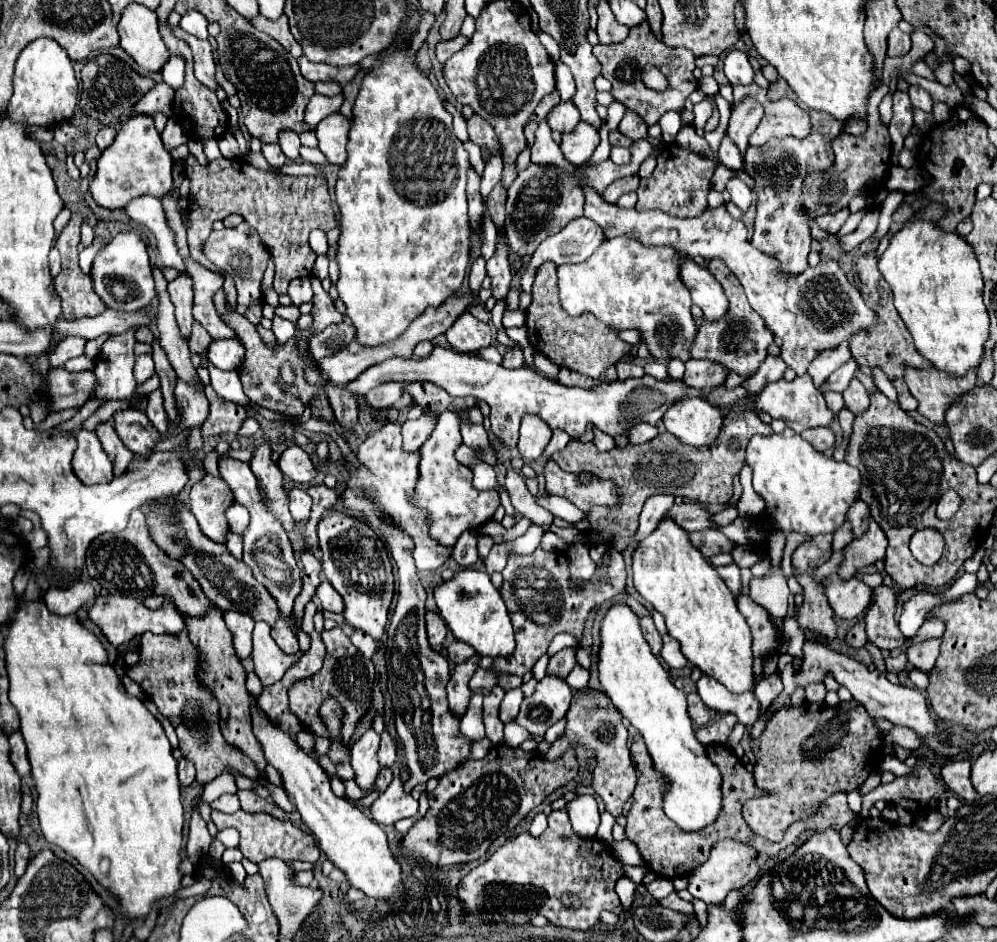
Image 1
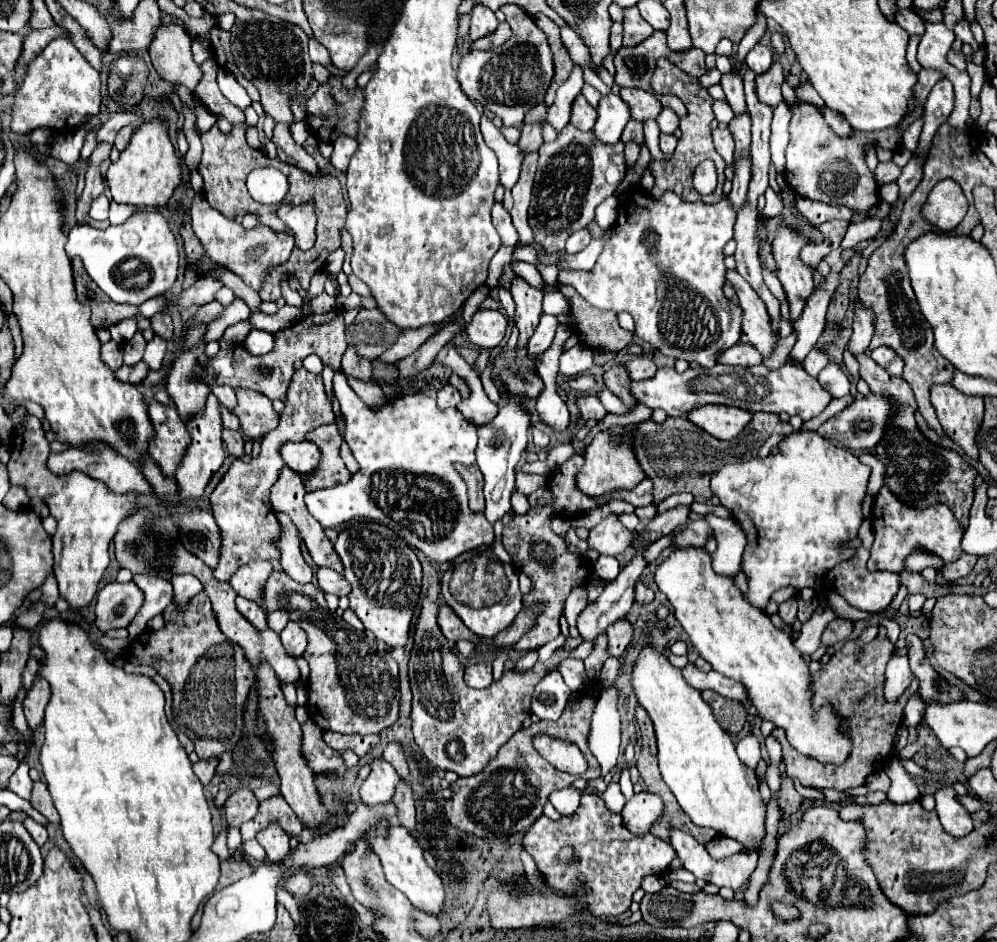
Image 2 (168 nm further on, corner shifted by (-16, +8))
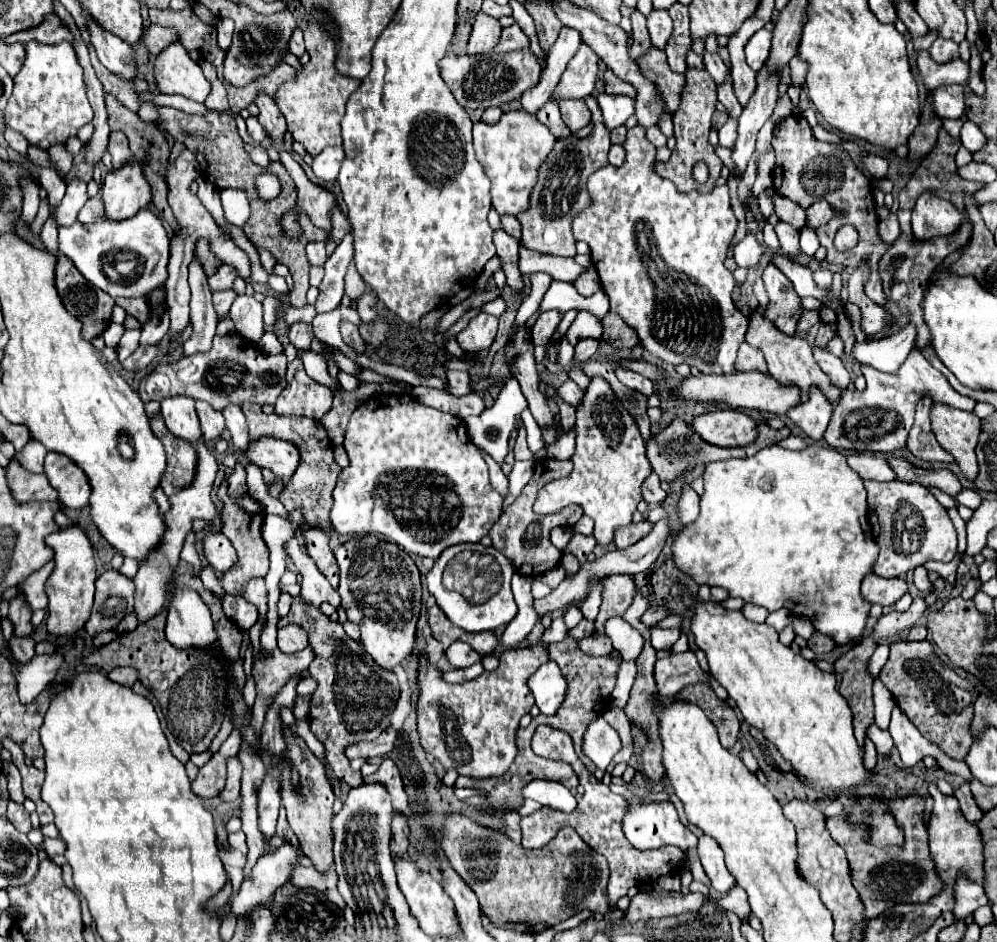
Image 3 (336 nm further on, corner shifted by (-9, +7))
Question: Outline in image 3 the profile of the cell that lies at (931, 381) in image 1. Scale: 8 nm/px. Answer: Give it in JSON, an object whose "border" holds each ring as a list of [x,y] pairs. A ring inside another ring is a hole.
{"border":[[[935,403],[931,407],[931,425],[939,445],[955,457],[961,473],[969,481],[975,481],[979,471],[975,459],[975,445],[981,431],[979,417],[975,417],[971,411]]]}

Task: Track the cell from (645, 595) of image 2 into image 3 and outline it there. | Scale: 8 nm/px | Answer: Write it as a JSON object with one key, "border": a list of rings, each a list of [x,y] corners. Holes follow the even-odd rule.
{"border":[[[609,575],[603,579],[603,593],[601,593],[601,609],[599,609],[599,617],[595,621],[595,631],[601,633],[603,631],[603,623],[609,617],[615,615],[623,615],[625,609],[629,607],[629,603],[633,601],[635,595],[635,585],[633,585],[633,577],[631,575]]]}

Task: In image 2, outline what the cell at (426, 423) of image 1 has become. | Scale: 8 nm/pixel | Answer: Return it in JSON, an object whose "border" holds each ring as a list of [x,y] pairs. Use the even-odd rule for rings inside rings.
{"border":[[[446,384],[444,388],[438,390],[438,406],[440,406],[440,410],[454,408],[454,406],[458,406],[458,402],[460,402],[460,394],[450,384]]]}

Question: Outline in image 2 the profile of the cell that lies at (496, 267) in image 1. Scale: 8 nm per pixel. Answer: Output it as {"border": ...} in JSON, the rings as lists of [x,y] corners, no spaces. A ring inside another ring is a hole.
{"border":[[[514,276],[510,280],[510,294],[516,304],[516,314],[514,314],[514,324],[520,330],[520,340],[518,348],[524,348],[528,344],[528,338],[532,336],[540,314],[542,314],[542,290],[532,290],[532,286],[520,278]]]}

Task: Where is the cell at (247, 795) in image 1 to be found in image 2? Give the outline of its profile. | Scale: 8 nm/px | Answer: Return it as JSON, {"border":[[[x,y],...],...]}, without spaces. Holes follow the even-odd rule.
{"border":[[[272,796],[264,802],[260,802],[260,810],[262,806],[270,806],[272,810],[272,818],[286,830],[286,832],[292,832],[292,834],[300,834],[304,830],[302,822],[296,818],[294,810],[288,806],[288,802],[284,800],[284,796]]]}

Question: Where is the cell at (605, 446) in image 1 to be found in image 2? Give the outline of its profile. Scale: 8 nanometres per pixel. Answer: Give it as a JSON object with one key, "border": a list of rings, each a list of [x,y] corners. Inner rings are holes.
{"border":[[[588,396],[588,398],[578,400],[578,408],[580,408],[584,420],[604,420],[604,416],[606,416],[606,410],[596,396]]]}

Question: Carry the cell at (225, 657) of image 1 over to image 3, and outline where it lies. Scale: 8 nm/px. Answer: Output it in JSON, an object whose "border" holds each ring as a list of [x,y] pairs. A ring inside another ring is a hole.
{"border":[[[285,729],[285,735],[287,735],[287,751],[285,755],[289,757],[287,761],[299,771],[301,775],[301,795],[305,799],[299,799],[299,795],[293,791],[293,787],[289,787],[289,769],[283,769],[283,775],[281,775],[281,799],[283,799],[283,807],[287,809],[287,819],[289,819],[289,825],[293,829],[293,833],[297,835],[299,843],[301,843],[301,851],[311,859],[313,867],[319,871],[319,873],[325,873],[331,865],[333,865],[333,833],[331,833],[331,817],[333,817],[333,801],[335,801],[335,795],[333,795],[333,787],[325,775],[325,767],[319,759],[313,757],[313,753],[309,751],[309,747],[305,745],[305,741],[301,737],[297,737],[291,729]]]}

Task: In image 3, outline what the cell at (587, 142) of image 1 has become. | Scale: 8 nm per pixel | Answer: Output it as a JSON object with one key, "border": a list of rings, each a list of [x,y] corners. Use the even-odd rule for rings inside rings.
{"border":[[[601,93],[601,95],[597,95],[597,101],[599,101],[599,107],[603,111],[605,125],[609,129],[615,129],[615,127],[623,125],[635,113],[635,107],[633,107],[635,99],[629,99],[627,95]]]}

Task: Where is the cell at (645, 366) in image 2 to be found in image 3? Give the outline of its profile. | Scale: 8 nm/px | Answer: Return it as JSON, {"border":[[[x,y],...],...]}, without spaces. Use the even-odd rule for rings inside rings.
{"border":[[[617,367],[617,369],[615,369],[615,375],[617,375],[617,379],[619,379],[625,387],[629,387],[629,389],[633,389],[633,391],[639,391],[639,393],[643,393],[643,395],[647,395],[647,397],[653,395],[653,383],[651,383],[647,377],[639,375],[639,373],[635,373],[635,371],[623,369],[623,367]]]}

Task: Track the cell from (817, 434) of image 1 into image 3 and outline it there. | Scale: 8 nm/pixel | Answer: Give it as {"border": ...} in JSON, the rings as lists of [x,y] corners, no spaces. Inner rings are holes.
{"border":[[[911,351],[907,361],[899,367],[897,373],[883,373],[869,365],[861,365],[861,371],[867,379],[865,391],[845,391],[839,403],[833,409],[831,423],[825,433],[827,445],[833,449],[851,449],[851,451],[883,451],[893,453],[907,445],[907,435],[913,425],[915,405],[923,397],[931,397],[933,403],[945,403],[955,409],[973,411],[975,401],[971,397],[959,395],[949,381],[937,371],[919,351]]]}

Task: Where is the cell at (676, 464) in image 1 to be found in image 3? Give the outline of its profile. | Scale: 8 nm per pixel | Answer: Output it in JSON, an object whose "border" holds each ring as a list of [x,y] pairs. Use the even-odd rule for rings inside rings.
{"border":[[[675,419],[667,429],[663,429],[657,437],[653,437],[651,441],[647,441],[647,459],[651,461],[653,471],[661,477],[661,481],[669,483],[675,477],[679,477],[681,473],[685,473],[687,469],[693,469],[697,463],[711,463],[711,461],[719,461],[719,459],[731,459],[731,457],[751,457],[757,451],[761,451],[763,447],[771,447],[775,443],[779,443],[781,439],[789,437],[789,427],[783,429],[771,429],[767,423],[759,423],[759,437],[755,443],[747,445],[747,447],[739,447],[739,449],[721,449],[715,445],[705,443],[691,427],[687,427],[683,423],[683,419]]]}

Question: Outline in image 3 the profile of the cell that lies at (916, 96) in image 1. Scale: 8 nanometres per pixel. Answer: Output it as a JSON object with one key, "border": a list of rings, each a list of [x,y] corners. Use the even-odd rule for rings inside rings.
{"border":[[[943,85],[933,91],[933,111],[943,119],[957,119],[965,111],[965,95],[961,85]]]}

